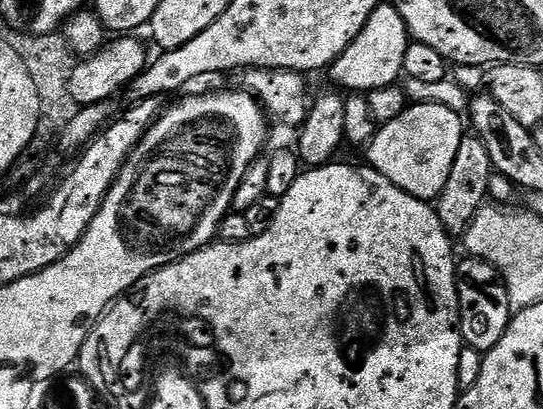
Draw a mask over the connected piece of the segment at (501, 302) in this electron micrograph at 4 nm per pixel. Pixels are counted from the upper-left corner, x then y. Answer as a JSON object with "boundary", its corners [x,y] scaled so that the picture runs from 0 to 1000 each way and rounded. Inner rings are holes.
{"boundary":[[[855,628],[838,653],[838,692],[845,726],[845,809],[866,853],[884,861],[904,856],[930,822],[930,802],[945,775],[926,682],[899,641],[884,631]]]}

